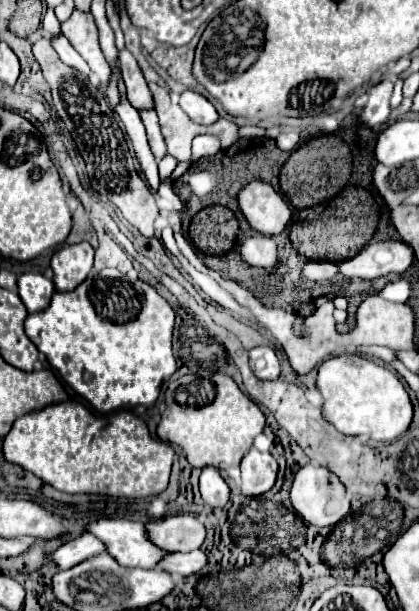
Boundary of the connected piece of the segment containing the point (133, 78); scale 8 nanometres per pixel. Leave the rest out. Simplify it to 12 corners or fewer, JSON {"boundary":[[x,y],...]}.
{"boundary":[[128,49],[120,51],[126,99],[136,111],[154,109],[146,79]]}

